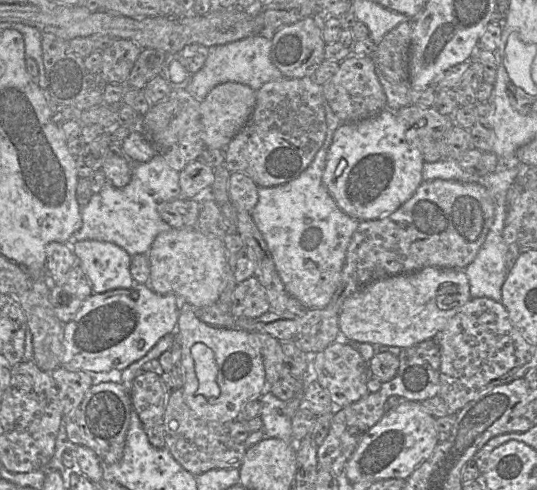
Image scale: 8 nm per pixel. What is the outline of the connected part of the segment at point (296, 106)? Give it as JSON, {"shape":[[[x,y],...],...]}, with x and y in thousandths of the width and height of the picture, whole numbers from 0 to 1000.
{"shape":[[[583,157],[533,159],[492,171],[479,186],[473,224],[456,257],[419,302],[419,337],[428,353],[447,351],[464,359],[484,384],[536,373],[579,335],[603,294],[609,249],[603,222],[601,176]]]}

